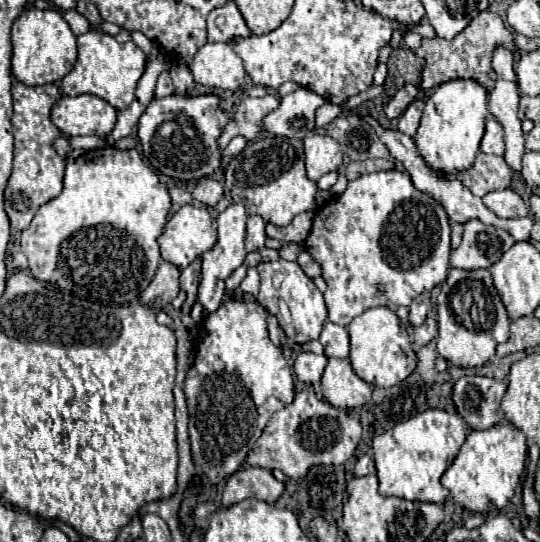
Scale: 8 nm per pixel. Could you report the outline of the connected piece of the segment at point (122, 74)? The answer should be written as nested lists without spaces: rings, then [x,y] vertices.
[[[89,30],[81,36],[77,36],[79,56],[75,68],[61,81],[62,94],[67,96],[79,96],[79,94],[95,94],[103,100],[107,100],[113,108],[123,110],[127,108],[135,98],[135,86],[139,78],[145,72],[145,54],[141,48],[137,48],[133,42],[119,44],[113,36],[101,32],[101,30]]]

